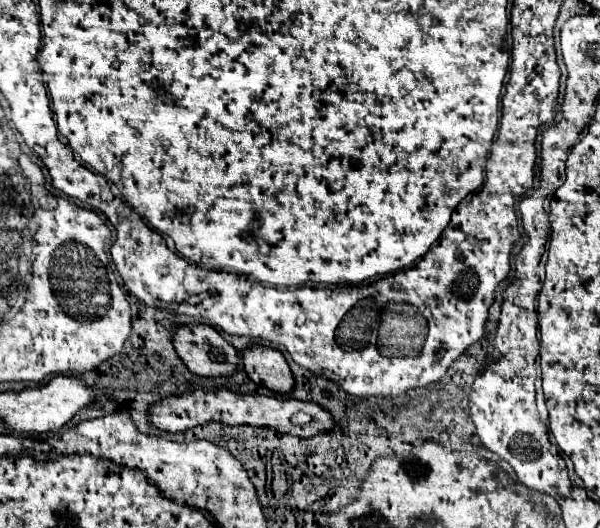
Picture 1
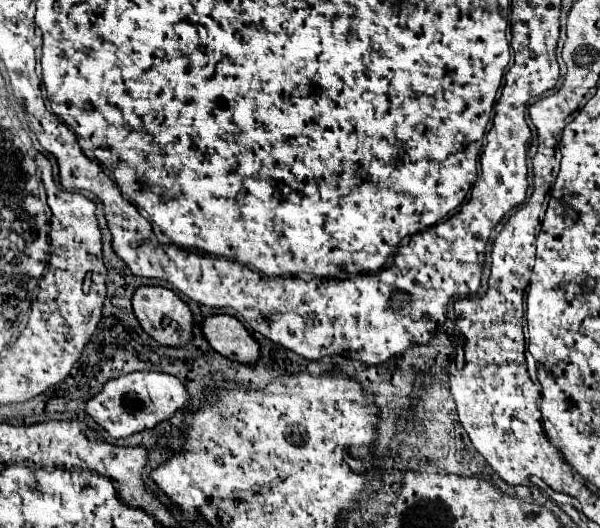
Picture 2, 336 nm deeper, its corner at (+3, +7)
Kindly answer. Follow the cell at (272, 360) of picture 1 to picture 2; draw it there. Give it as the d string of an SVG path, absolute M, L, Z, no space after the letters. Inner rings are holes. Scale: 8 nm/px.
M216 314L206 318L202 332L208 344L230 360L246 366L254 366L260 360L260 344L234 316Z

